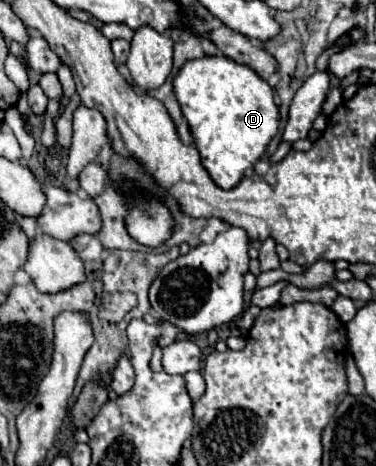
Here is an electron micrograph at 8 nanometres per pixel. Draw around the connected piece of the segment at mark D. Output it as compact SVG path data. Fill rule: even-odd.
M203 56L197 60L189 60L181 66L177 76L173 78L173 94L181 106L183 116L189 122L193 142L201 154L201 162L211 174L213 182L223 190L235 188L243 176L247 176L253 166L265 154L269 142L279 130L279 106L275 104L273 88L249 66L237 64L227 56Z

